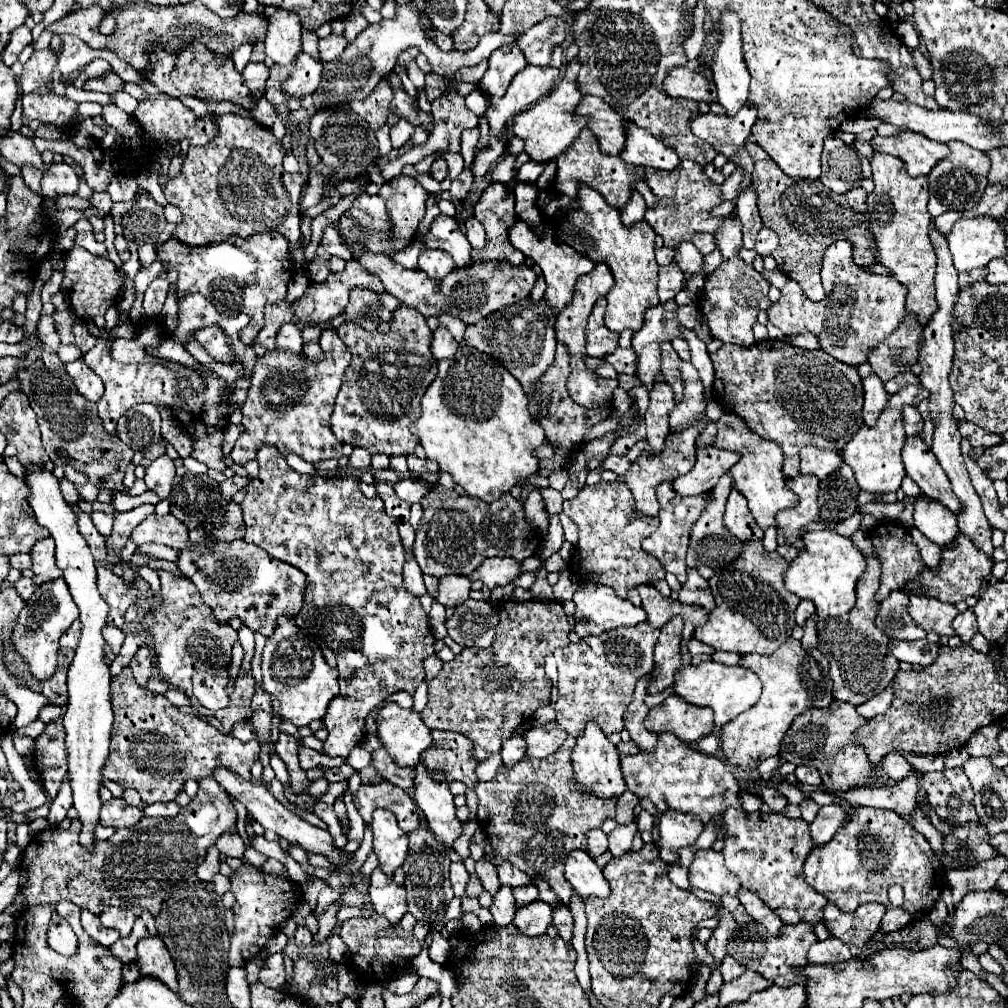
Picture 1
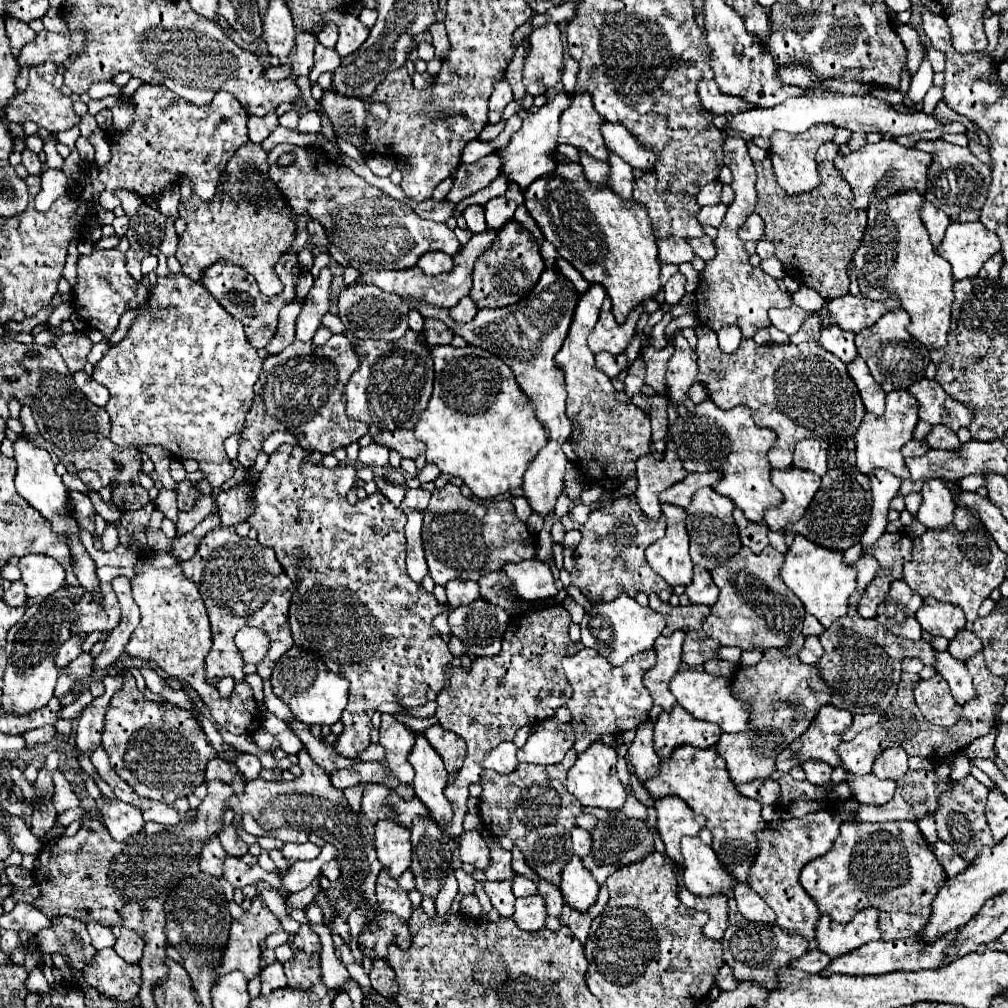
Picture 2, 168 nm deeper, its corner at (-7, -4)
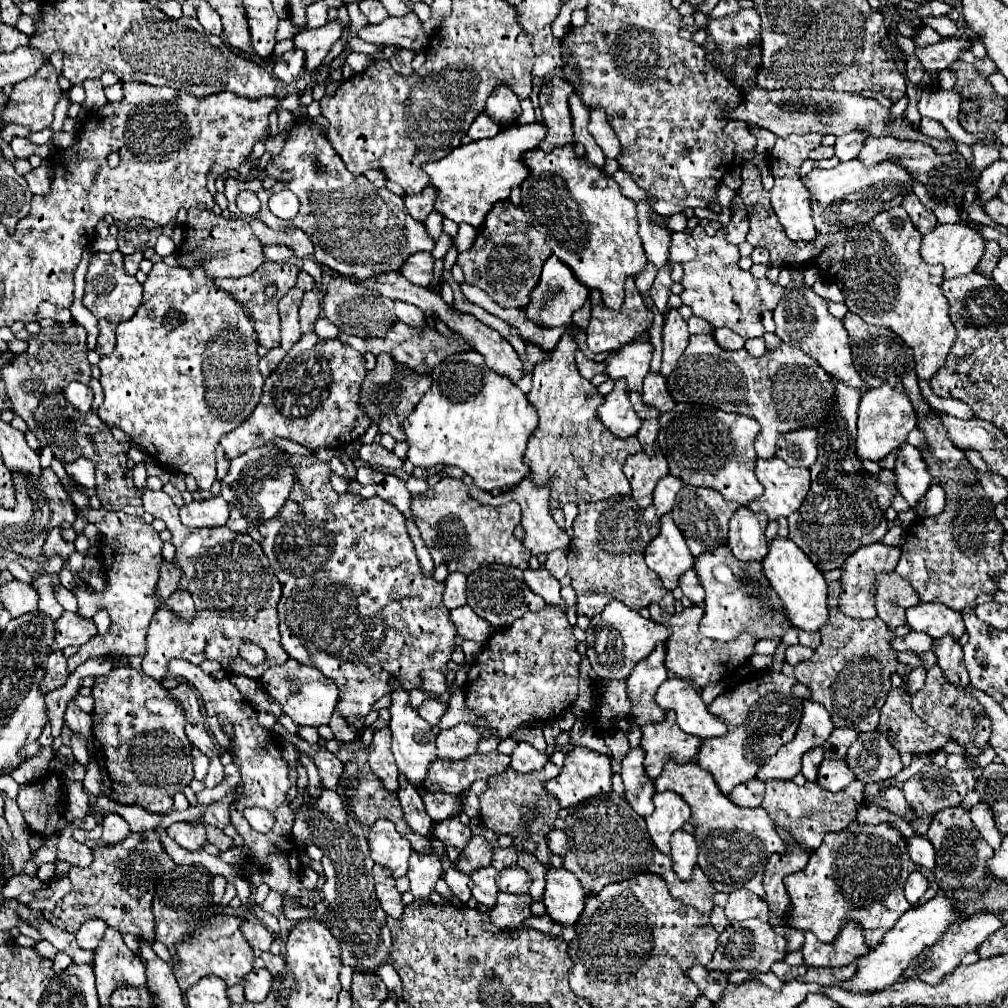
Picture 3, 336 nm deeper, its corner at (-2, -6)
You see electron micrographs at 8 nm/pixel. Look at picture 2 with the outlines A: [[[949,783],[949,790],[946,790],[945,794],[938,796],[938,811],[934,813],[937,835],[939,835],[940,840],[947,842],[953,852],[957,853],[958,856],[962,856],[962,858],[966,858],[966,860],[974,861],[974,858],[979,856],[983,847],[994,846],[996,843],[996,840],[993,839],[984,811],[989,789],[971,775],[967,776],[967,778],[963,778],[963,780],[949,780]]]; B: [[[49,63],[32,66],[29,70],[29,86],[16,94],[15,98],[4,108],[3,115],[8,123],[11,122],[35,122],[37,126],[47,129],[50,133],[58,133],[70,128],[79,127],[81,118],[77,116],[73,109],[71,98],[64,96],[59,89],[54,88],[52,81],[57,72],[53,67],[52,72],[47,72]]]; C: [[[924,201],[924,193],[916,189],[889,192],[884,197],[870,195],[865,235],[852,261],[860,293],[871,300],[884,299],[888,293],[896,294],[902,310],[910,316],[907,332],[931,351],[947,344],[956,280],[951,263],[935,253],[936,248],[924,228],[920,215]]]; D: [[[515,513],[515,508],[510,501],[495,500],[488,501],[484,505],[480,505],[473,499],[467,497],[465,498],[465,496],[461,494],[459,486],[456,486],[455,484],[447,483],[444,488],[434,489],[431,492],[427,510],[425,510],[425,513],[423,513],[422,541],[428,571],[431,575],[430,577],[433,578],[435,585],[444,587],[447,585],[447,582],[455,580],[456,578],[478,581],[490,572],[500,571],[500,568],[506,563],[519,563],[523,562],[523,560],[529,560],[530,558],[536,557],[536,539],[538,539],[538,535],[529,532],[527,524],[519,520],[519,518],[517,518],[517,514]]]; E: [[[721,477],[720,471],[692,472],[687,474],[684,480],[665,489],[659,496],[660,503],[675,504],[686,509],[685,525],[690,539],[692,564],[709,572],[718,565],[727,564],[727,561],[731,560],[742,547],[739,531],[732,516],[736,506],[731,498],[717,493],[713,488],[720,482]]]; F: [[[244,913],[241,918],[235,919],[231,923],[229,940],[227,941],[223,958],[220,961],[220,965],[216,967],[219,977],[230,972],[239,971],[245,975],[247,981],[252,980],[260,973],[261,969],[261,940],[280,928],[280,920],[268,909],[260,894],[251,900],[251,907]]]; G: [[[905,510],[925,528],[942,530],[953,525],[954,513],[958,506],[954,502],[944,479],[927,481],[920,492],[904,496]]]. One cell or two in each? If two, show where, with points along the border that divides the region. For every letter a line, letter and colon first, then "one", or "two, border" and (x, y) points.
A: one
B: one
C: one
D: one
E: two, border (712, 487), (701, 487), (694, 494), (686, 508)
F: one
G: two, border (920, 492), (921, 502), (915, 517)

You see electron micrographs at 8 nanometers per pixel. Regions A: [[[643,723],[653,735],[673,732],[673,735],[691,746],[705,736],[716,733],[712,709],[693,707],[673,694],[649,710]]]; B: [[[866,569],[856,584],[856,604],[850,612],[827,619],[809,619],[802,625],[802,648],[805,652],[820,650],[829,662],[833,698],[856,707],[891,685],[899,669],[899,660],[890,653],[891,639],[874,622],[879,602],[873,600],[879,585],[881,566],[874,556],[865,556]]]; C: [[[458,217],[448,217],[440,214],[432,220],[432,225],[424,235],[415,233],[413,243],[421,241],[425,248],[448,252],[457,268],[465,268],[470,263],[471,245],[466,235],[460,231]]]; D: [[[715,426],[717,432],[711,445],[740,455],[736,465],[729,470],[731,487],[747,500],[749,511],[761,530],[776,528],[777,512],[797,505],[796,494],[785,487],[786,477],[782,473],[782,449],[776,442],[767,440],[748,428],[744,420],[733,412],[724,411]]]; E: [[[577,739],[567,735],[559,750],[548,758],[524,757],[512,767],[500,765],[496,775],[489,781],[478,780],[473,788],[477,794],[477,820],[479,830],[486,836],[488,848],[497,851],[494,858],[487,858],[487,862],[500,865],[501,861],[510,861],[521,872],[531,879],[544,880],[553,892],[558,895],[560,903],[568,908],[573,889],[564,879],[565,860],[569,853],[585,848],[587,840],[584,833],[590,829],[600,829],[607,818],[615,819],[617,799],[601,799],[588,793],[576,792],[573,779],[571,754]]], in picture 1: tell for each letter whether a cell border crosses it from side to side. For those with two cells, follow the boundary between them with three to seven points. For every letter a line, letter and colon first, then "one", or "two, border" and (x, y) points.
A: one
B: two, border (818, 620), (815, 623), (817, 648)
C: one
D: one
E: one

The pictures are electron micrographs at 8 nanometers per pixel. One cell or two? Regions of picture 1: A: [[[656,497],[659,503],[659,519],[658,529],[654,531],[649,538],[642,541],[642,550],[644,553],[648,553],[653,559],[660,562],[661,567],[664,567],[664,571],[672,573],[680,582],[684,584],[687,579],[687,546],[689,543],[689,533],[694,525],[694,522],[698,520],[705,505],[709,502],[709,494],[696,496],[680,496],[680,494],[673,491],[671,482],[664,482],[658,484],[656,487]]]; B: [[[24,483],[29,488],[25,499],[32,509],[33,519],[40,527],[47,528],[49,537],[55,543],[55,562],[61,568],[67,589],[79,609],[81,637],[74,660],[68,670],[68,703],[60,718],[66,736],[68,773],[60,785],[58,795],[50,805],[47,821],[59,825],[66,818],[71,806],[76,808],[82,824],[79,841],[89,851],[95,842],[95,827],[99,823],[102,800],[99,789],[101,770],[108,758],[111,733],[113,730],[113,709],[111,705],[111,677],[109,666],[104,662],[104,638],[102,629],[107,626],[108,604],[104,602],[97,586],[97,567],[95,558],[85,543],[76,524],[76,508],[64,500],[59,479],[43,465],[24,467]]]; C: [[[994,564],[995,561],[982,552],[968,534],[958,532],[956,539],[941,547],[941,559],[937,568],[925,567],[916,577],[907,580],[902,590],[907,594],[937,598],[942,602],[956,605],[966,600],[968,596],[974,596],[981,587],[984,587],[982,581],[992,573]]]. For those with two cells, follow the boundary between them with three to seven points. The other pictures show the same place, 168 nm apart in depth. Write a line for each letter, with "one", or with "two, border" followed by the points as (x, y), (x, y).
A: one
B: two, border (68, 774), (72, 790), (73, 805)
C: one

